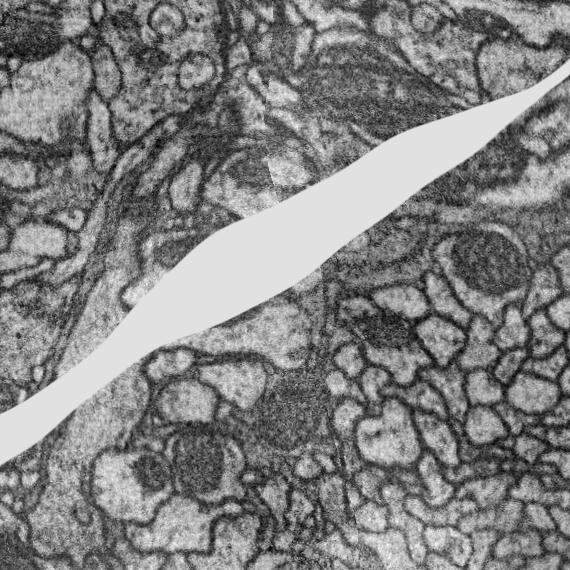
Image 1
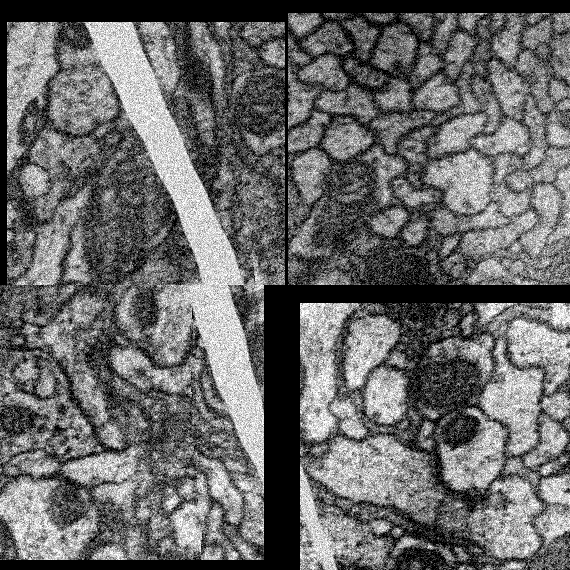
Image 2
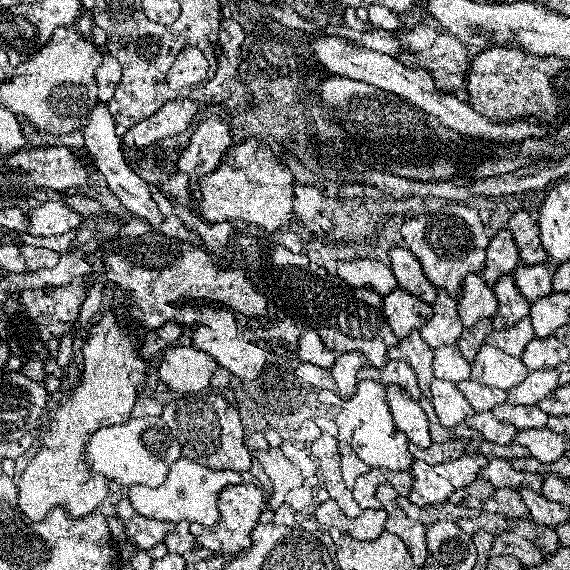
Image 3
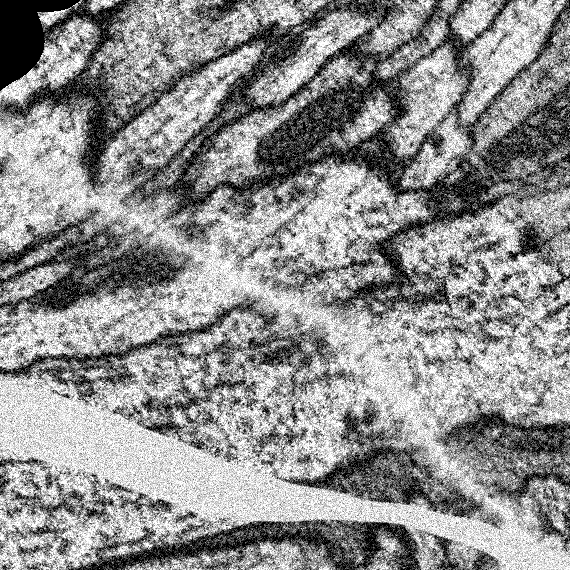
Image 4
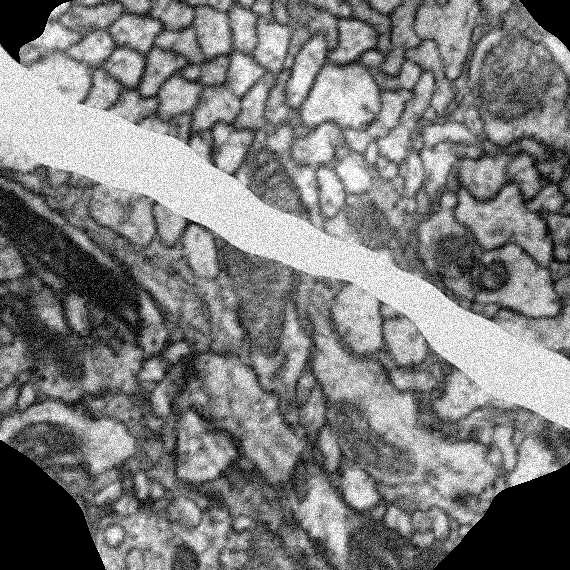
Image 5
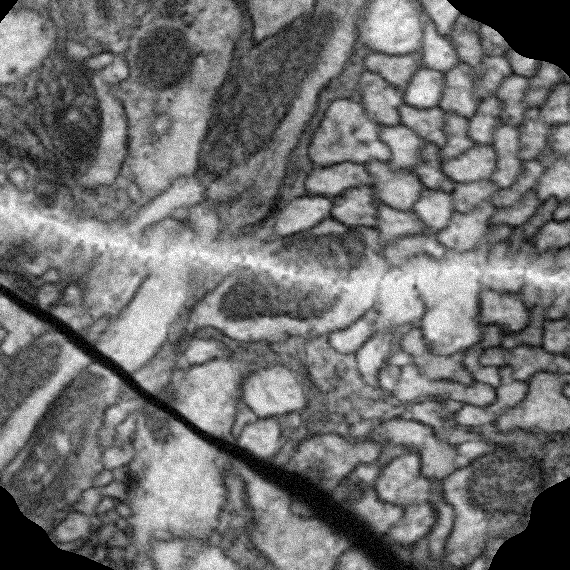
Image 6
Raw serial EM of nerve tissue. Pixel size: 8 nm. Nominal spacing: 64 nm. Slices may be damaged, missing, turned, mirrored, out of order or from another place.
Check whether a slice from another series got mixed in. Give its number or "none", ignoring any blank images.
4

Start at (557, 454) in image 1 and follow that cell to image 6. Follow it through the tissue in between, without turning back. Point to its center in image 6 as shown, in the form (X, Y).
(560, 181)

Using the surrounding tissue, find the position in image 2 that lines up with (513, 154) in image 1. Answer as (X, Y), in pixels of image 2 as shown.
(176, 99)

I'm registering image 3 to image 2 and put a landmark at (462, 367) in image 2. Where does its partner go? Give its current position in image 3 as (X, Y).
(214, 444)

